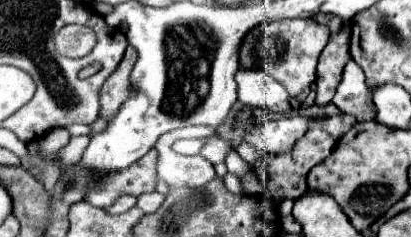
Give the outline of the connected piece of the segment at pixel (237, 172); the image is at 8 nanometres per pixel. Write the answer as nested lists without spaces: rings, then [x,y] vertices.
[[[231,151],[229,155],[227,155],[227,169],[235,175],[235,177],[239,177],[239,179],[243,179],[243,175],[247,173],[247,171],[251,171],[251,167],[249,167],[249,163],[247,161],[243,161],[235,151]]]

